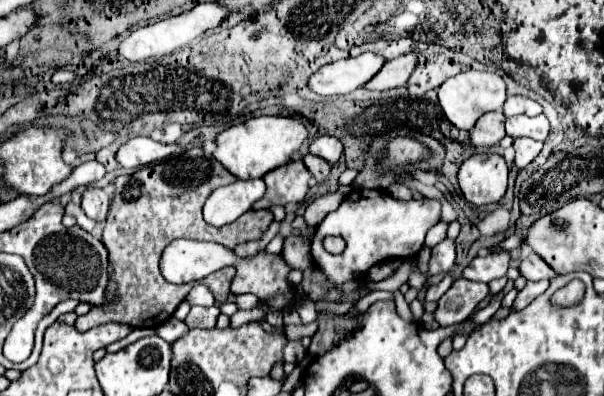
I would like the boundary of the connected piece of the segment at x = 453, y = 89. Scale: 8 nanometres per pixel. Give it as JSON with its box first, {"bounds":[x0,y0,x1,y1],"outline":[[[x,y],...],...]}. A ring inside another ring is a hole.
{"bounds":[438,70,506,130],"outline":[[[468,70],[460,72],[452,78],[448,78],[440,88],[438,88],[438,100],[440,106],[446,114],[446,118],[462,130],[472,130],[476,120],[490,112],[490,110],[502,110],[502,104],[506,100],[506,84],[500,74],[496,72],[478,72],[478,70]]]}

